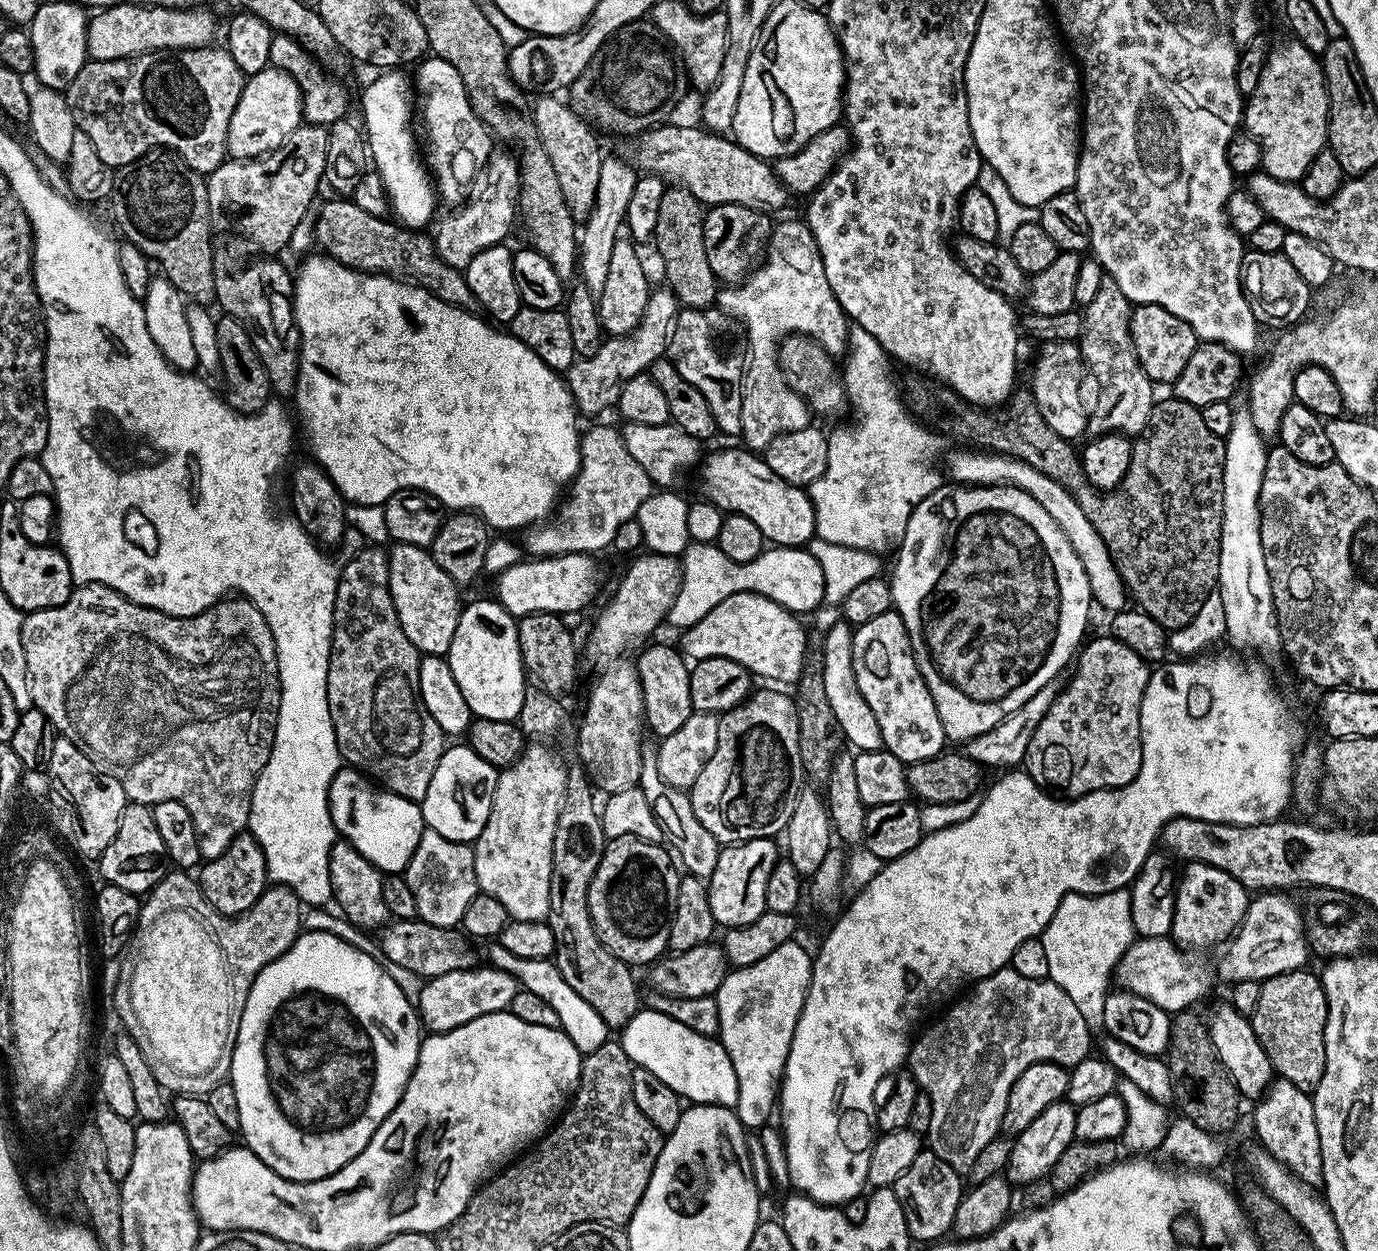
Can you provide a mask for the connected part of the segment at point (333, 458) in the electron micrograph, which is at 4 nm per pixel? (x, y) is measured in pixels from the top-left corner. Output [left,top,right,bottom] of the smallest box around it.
[292,254,582,534]

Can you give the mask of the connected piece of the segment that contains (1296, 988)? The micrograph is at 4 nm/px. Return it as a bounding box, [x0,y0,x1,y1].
[1250,971,1328,1094]

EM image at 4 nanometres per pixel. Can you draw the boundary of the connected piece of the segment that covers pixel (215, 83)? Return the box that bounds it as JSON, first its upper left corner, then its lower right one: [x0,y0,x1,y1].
[66,47,246,174]

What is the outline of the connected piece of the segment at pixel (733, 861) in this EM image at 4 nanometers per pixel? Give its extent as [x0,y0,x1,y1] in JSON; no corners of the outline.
[707,836,778,929]

